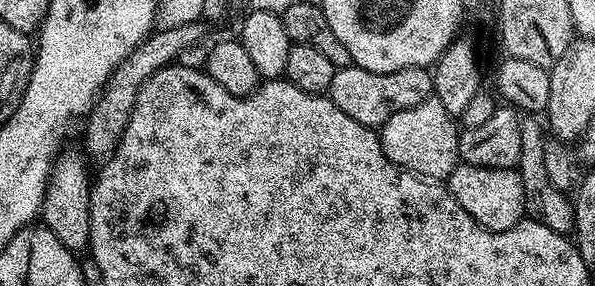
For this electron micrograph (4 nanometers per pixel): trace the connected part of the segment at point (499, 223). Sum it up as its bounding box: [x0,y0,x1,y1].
[446,163,526,232]

